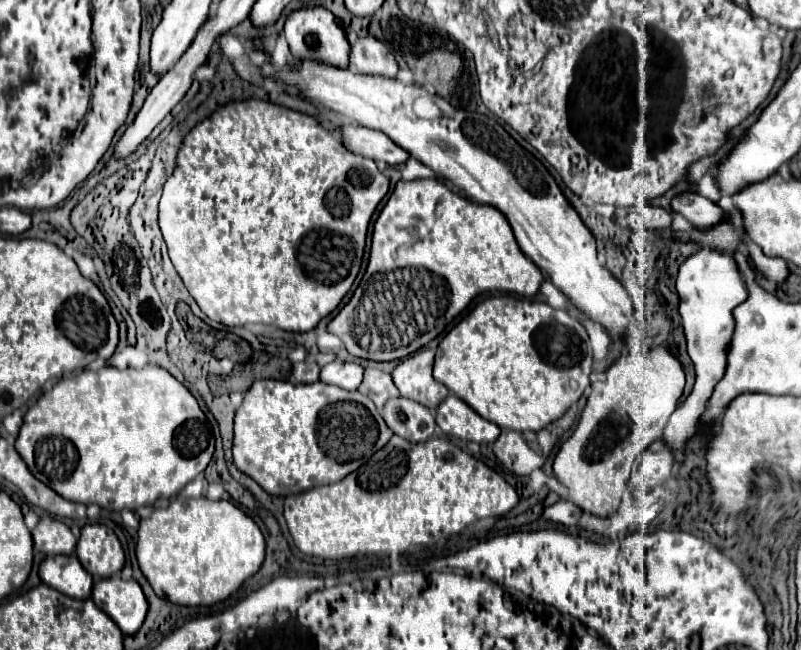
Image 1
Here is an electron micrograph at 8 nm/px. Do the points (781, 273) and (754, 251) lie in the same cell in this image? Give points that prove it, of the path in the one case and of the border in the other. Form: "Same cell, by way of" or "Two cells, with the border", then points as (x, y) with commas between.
Same cell, by way of (769, 263)

